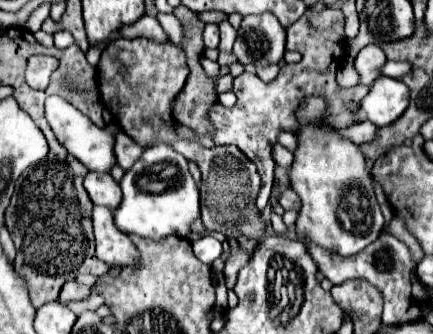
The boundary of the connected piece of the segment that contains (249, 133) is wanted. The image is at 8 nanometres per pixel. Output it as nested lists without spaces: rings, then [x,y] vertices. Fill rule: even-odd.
[[[244,72],[238,78],[234,78],[232,92],[238,98],[232,108],[224,108],[220,102],[216,102],[208,110],[208,118],[212,124],[212,140],[214,144],[222,144],[222,146],[226,144],[238,146],[258,166],[258,172],[262,176],[262,188],[260,188],[256,206],[258,210],[264,210],[270,198],[274,168],[276,168],[276,162],[272,158],[272,146],[278,138],[278,132],[282,130],[296,132],[300,128],[294,116],[294,110],[300,106],[302,98],[312,96],[312,88],[268,88],[268,84],[248,86],[248,72]]]

